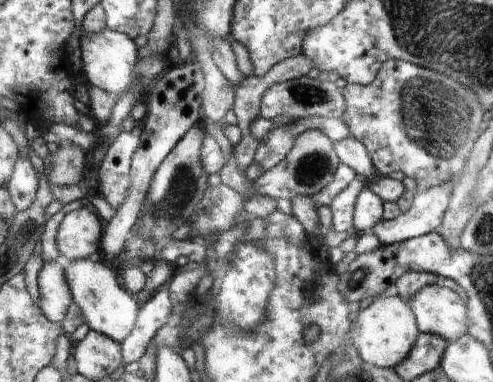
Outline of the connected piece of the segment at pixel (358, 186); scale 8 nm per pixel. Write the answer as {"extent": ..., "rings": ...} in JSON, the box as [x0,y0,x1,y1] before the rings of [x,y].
{"extent":[329,174,367,233],"rings":[[[356,174],[350,185],[334,197],[329,205],[332,210],[332,229],[334,231],[352,233],[352,209],[356,209],[354,201],[357,201],[357,197],[367,186],[367,179]]]}

